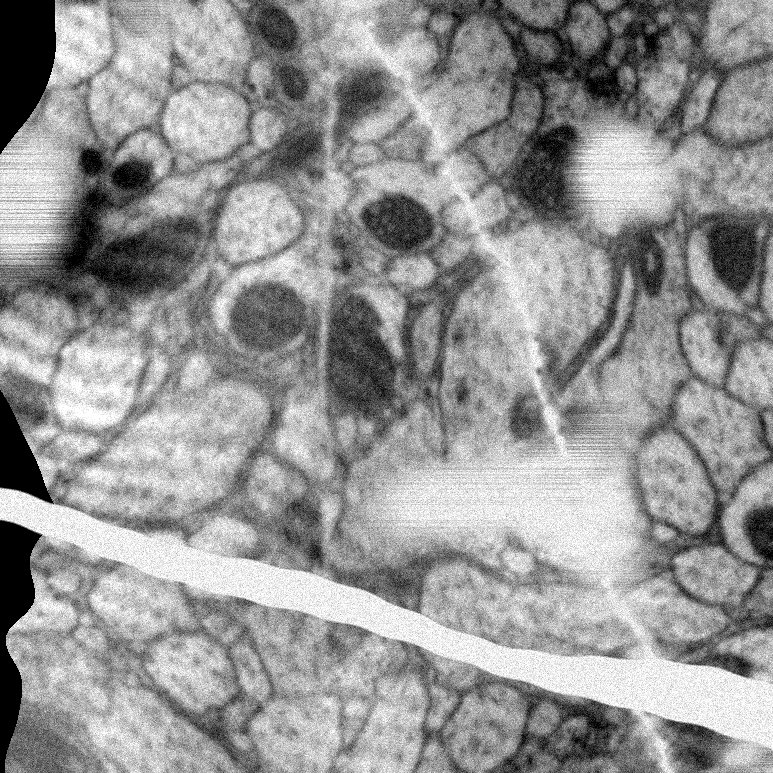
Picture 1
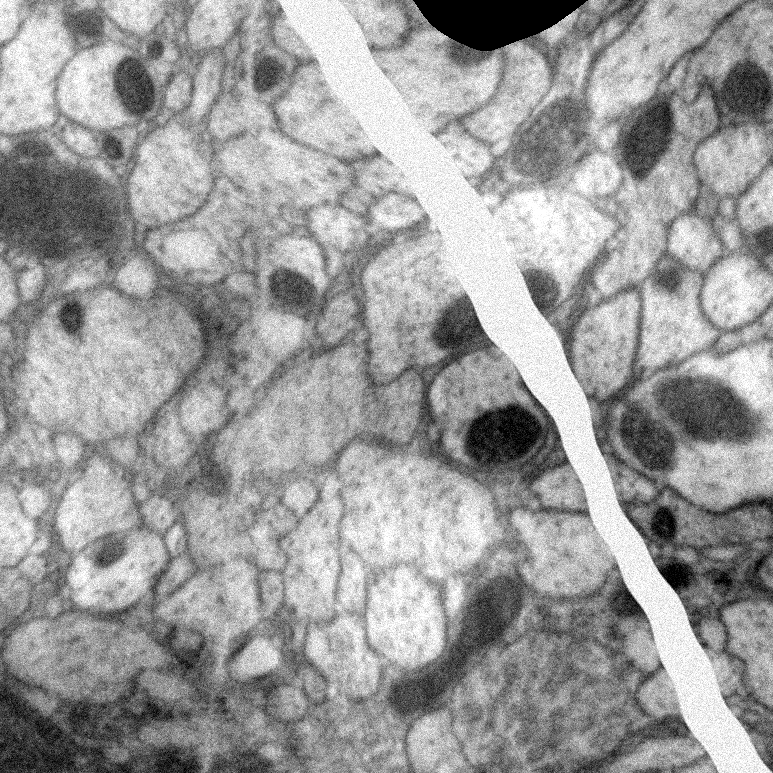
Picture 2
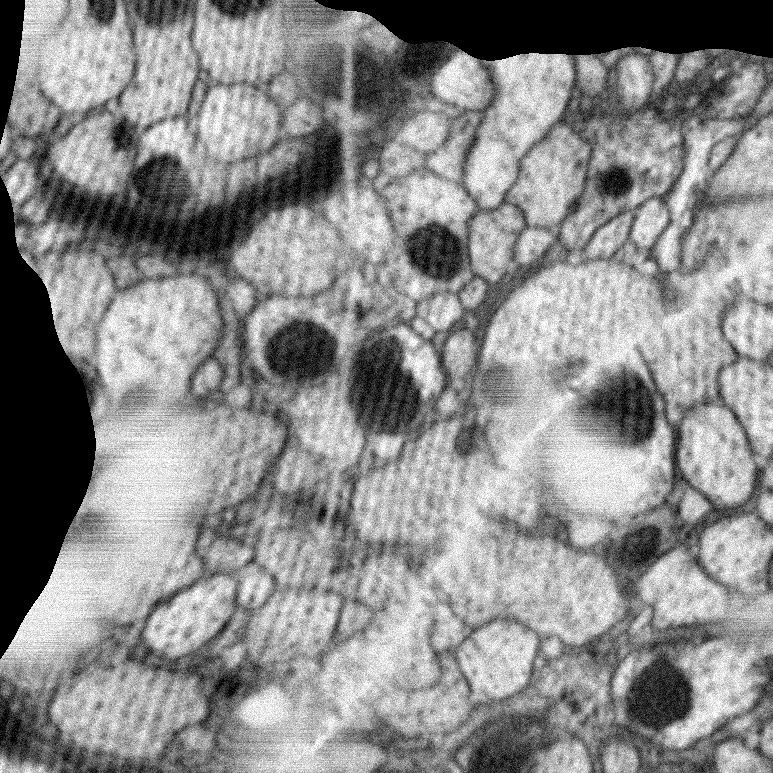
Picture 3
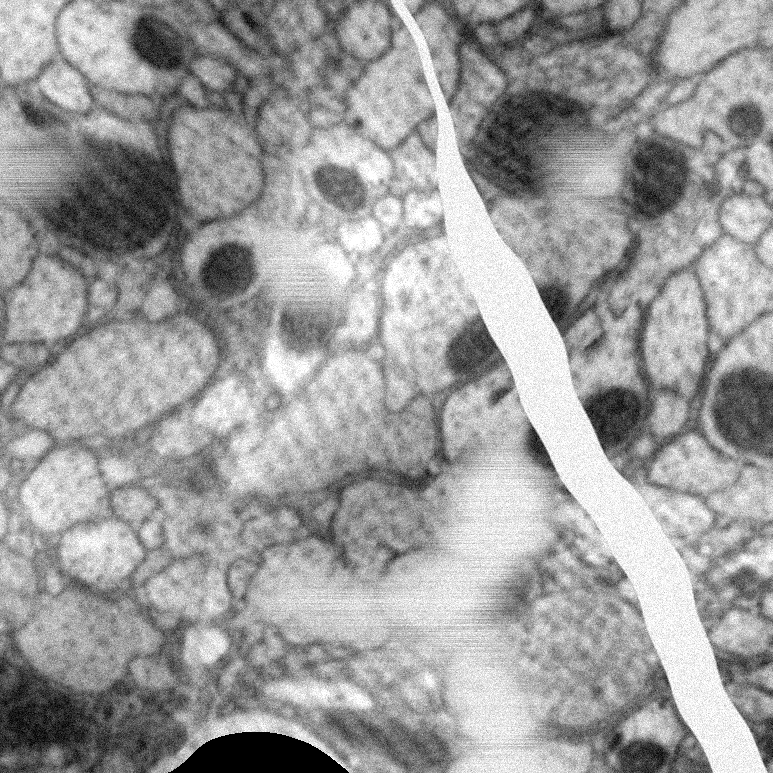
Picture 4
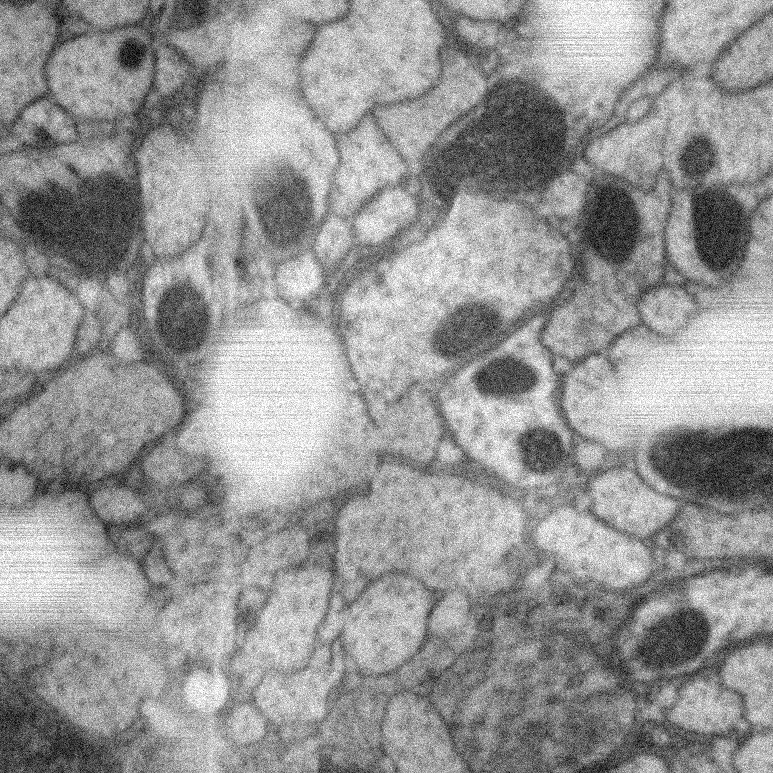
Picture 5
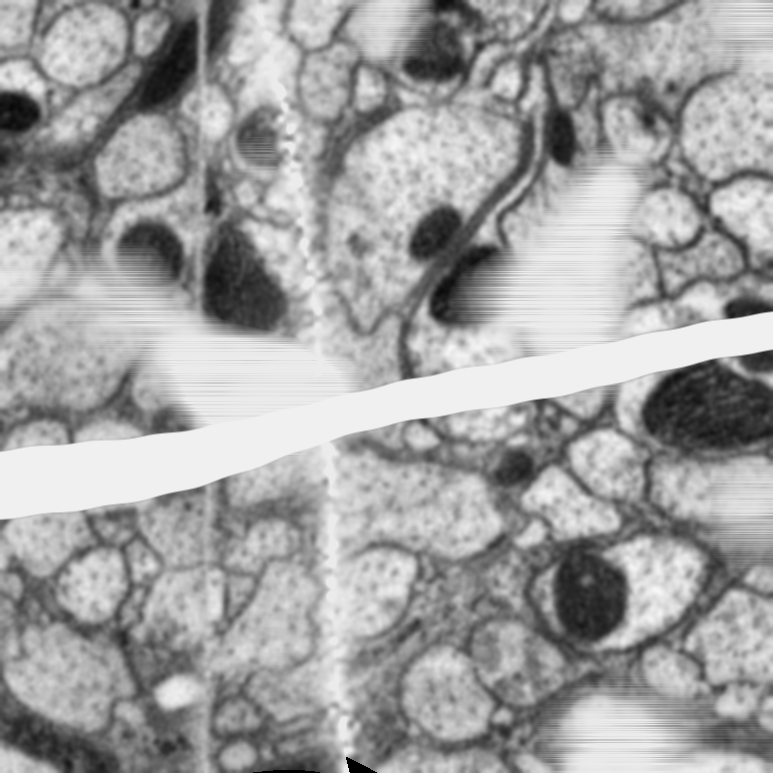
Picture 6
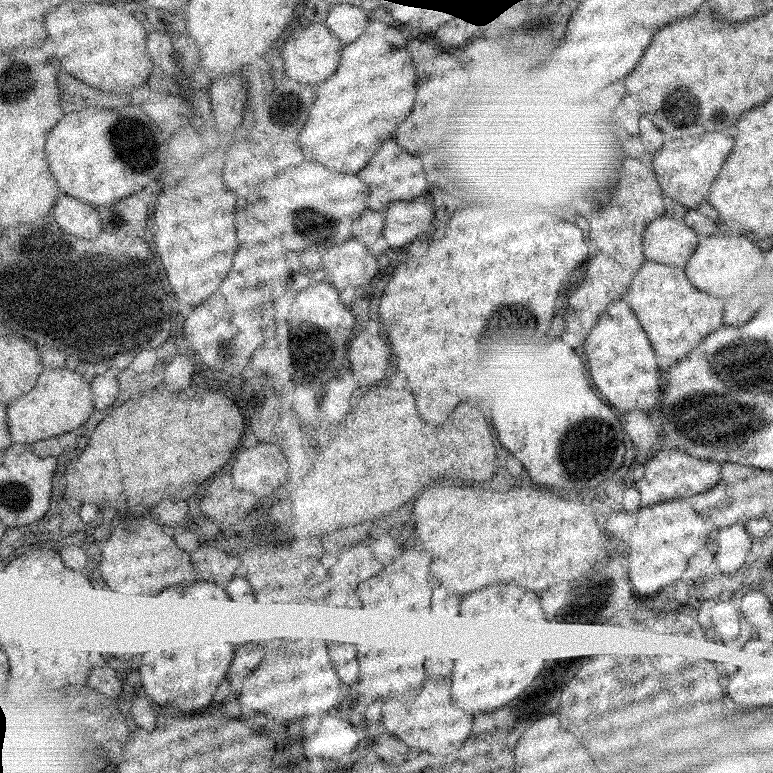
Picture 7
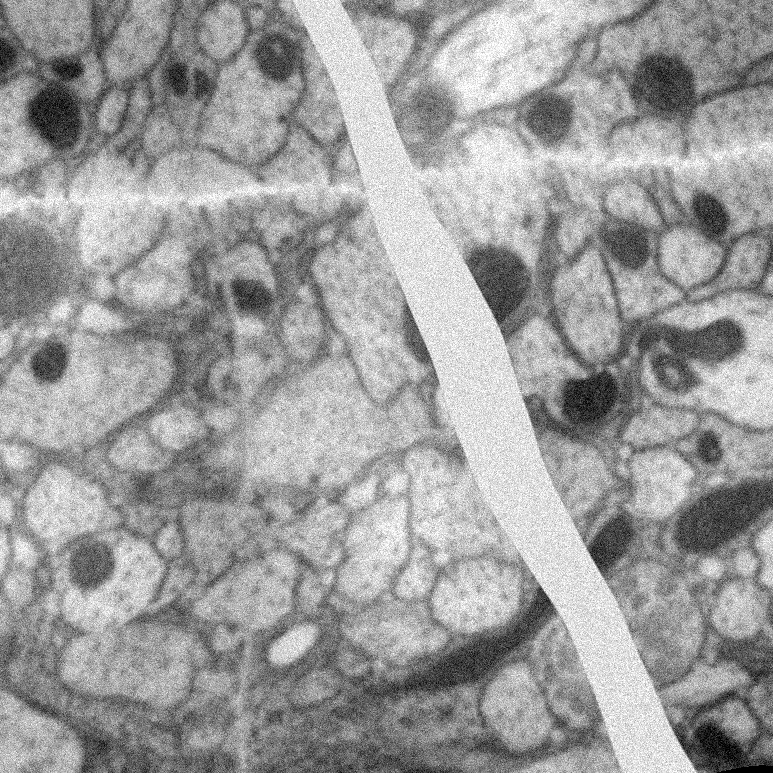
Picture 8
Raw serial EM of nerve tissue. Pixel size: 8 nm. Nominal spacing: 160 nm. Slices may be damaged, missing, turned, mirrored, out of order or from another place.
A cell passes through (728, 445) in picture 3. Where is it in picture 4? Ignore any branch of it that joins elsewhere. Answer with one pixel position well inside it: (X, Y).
(676, 334)

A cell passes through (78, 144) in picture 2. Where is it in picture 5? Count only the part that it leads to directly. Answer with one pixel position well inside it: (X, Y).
(45, 124)

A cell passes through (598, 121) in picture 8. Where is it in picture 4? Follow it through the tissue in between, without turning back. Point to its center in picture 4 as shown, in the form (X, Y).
(674, 184)

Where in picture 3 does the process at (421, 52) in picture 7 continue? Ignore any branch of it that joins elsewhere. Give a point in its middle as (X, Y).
(553, 179)

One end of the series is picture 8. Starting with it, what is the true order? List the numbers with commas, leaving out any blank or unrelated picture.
8, 2, 7, 4, 5, 1, 6, 3

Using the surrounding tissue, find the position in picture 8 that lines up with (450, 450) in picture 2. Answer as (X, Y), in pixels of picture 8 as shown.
(558, 425)

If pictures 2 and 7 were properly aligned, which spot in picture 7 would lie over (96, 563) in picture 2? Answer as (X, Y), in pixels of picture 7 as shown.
(164, 660)

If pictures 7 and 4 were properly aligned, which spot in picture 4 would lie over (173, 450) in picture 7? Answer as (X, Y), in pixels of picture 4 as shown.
(139, 375)

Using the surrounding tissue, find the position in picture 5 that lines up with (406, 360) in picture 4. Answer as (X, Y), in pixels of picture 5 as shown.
(380, 383)

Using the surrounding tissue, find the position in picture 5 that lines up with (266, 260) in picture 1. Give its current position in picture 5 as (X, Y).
(182, 260)

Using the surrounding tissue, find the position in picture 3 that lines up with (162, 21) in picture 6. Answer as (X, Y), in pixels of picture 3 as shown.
(302, 114)

